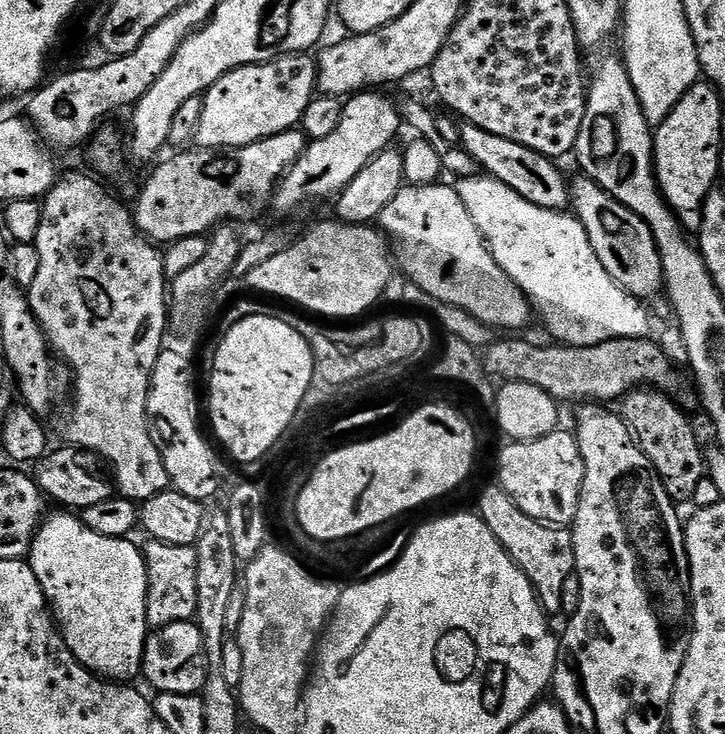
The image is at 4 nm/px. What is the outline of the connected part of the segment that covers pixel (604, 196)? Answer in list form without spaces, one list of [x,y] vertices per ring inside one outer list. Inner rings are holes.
[[[572,176],[568,188],[571,211],[582,222],[582,230],[586,230],[586,238],[590,238],[590,246],[594,246],[594,254],[598,254],[598,262],[602,262],[606,274],[641,302],[649,302],[659,292],[661,295],[665,291],[664,267],[650,226],[589,176]]]

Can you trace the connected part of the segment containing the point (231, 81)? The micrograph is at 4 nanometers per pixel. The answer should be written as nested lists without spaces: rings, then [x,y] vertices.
[[[308,54],[277,56],[270,64],[251,64],[245,68],[227,72],[221,80],[214,82],[214,86],[202,97],[203,108],[194,137],[195,143],[202,148],[241,148],[270,138],[274,134],[295,129],[304,117],[306,106],[310,106],[317,92],[318,64]]]

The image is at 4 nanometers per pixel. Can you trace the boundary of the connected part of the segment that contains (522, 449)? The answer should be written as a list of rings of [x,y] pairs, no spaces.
[[[557,430],[537,440],[508,442],[500,452],[500,487],[506,490],[506,494],[510,494],[510,498],[514,498],[514,502],[523,512],[530,514],[530,518],[553,526],[568,526],[576,519],[584,481],[584,459],[580,447],[575,435],[571,431],[564,431]]]

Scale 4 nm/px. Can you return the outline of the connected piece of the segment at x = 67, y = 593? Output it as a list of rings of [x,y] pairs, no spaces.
[[[56,510],[56,513],[49,515],[47,519],[41,523],[36,537],[32,540],[32,550],[28,553],[26,559],[32,565],[34,574],[38,578],[38,582],[44,591],[44,597],[48,599],[48,607],[60,629],[61,636],[64,637],[66,646],[74,654],[74,658],[78,658],[78,662],[84,668],[88,668],[91,672],[95,672],[97,676],[109,682],[132,682],[135,676],[141,675],[144,666],[144,643],[148,641],[148,567],[144,561],[143,551],[139,547],[135,548],[128,538],[110,538],[102,534],[94,534],[94,530],[90,530],[83,522],[79,515],[69,514],[64,510]]]

